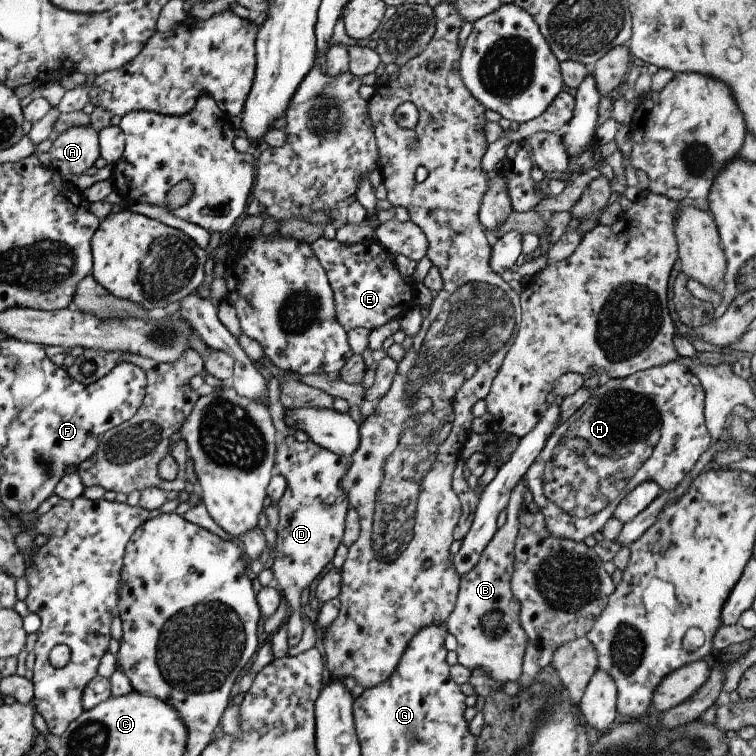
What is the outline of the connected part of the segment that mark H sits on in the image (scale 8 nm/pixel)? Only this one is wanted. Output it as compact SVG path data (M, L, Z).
M669 362L669 364L662 364L661 366L654 366L647 370L642 370L627 376L627 378L609 379L604 378L596 388L594 388L589 394L589 398L581 404L581 406L565 419L565 422L561 422L559 426L555 427L555 430L547 436L545 444L541 449L541 452L535 456L535 460L531 463L531 466L527 468L525 474L523 474L523 482L525 482L525 489L531 492L533 502L537 505L540 512L545 518L545 527L547 528L547 534L551 534L553 538L565 538L567 540L573 540L573 542L582 542L585 536L595 534L603 528L603 524L608 518L612 517L615 510L615 506L619 503L621 498L628 492L631 492L635 486L643 482L657 482L660 490L674 489L695 464L695 461L703 454L713 443L712 438L707 432L702 408L704 404L704 390L699 380L679 362Z

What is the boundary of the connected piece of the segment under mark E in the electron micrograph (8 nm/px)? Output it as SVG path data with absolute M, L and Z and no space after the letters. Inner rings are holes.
M319 237L311 243L311 252L325 271L334 298L335 320L341 328L345 329L345 332L359 326L371 331L389 320L399 319L410 306L416 303L414 283L401 278L394 265L395 256L389 254L374 237L367 237L355 244L339 244L335 238Z

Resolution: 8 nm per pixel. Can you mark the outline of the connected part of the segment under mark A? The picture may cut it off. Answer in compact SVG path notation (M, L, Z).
M90 126L69 128L52 141L48 149L50 167L61 176L68 174L83 174L93 166L100 156L98 152L98 132Z

